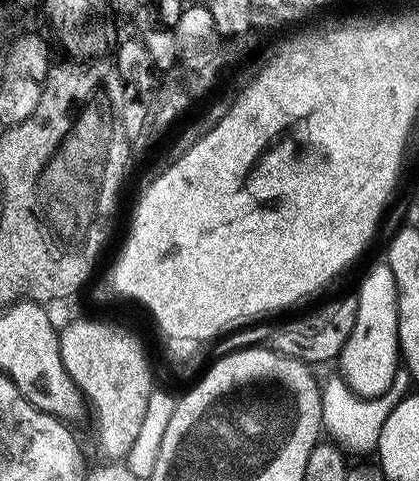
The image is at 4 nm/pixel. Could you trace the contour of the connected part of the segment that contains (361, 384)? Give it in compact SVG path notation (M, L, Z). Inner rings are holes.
M385 264L373 266L361 278L361 287L355 291L357 311L355 328L343 344L339 355L340 377L361 398L377 398L389 390L393 377L399 372L397 344L397 285L391 268Z

